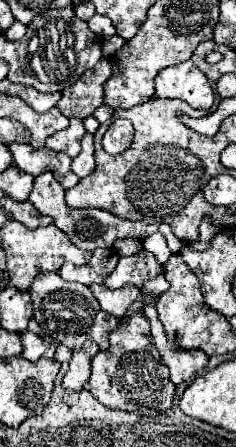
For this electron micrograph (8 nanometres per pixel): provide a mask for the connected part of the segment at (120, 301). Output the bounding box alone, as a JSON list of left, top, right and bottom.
[89,284,141,318]

